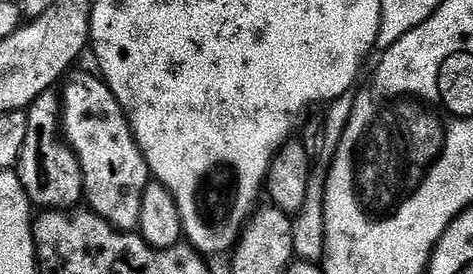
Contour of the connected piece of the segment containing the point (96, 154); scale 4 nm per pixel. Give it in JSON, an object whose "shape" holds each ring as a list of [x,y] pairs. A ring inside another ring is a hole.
{"shape":[[[84,73],[62,92],[62,132],[80,160],[87,208],[116,229],[135,230],[142,215],[142,195],[150,180],[148,164],[123,107],[99,76]]]}

